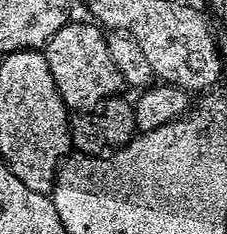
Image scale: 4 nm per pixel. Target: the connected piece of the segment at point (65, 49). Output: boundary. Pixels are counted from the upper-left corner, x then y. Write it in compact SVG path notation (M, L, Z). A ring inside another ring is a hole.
M96 23L88 24L64 25L43 46L47 67L51 67L51 79L55 79L55 87L65 108L70 111L93 109L100 101L116 97L126 88L119 67L115 67L115 62L107 51L106 30Z

